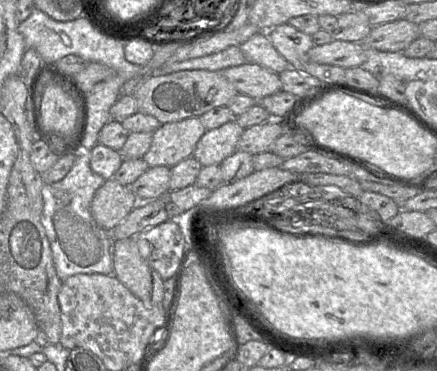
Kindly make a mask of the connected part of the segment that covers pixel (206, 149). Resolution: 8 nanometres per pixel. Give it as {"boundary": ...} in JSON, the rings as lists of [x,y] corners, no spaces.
{"boundary":[[[234,119],[222,126],[206,130],[198,141],[192,156],[204,167],[220,165],[237,150],[237,143],[244,132]]]}

